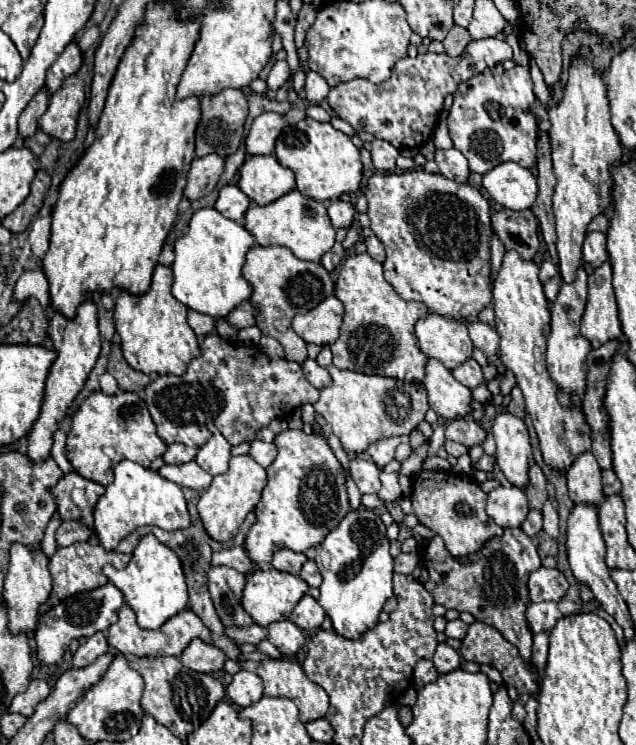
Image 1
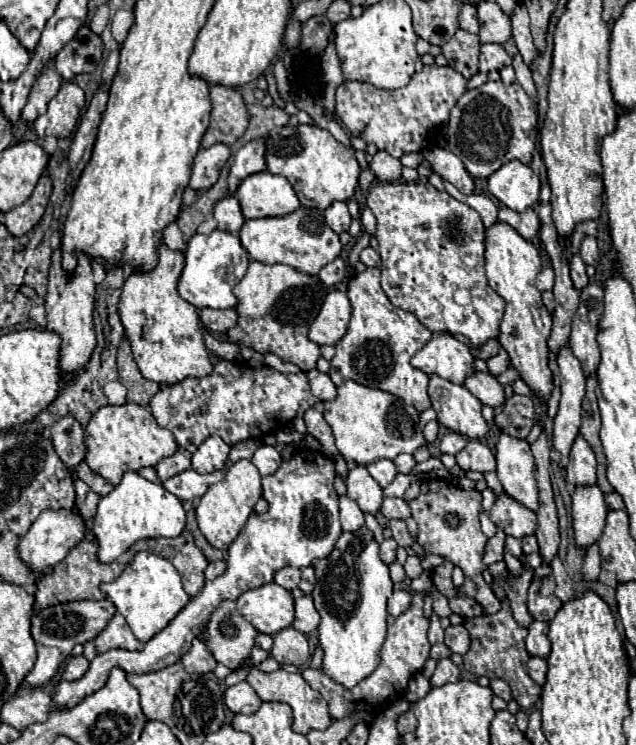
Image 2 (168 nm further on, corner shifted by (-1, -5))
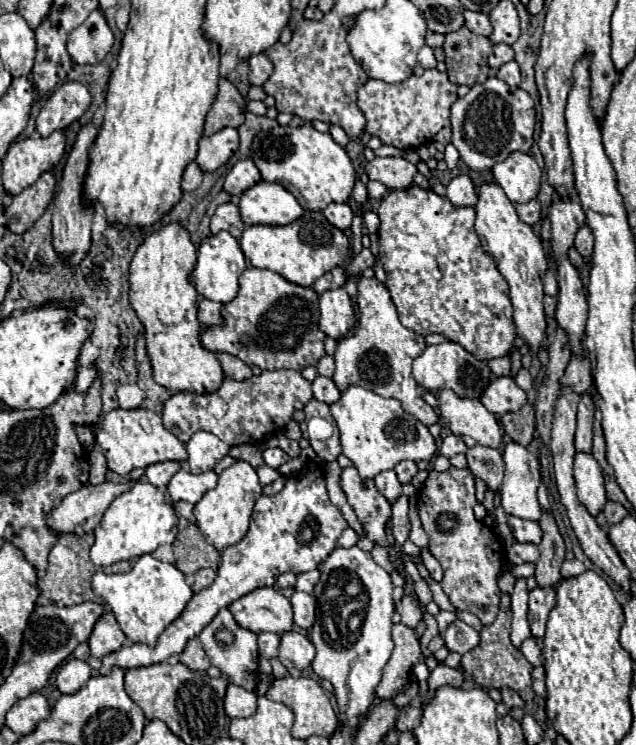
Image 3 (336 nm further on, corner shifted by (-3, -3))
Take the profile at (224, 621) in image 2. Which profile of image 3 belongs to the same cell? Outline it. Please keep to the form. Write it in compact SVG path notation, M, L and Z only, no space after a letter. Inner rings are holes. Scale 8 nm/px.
M222 608L216 618L198 634L206 656L210 658L210 664L220 668L222 678L228 680L228 684L242 686L246 690L256 690L258 684L258 636L250 630L244 630L236 624L228 608Z

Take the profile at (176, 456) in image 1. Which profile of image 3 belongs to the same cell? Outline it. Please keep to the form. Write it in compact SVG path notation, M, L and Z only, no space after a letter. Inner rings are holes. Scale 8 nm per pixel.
M158 462L158 464L152 464L146 468L146 480L150 484L154 484L156 488L164 490L164 486L170 482L170 478L182 470L182 464L180 462Z

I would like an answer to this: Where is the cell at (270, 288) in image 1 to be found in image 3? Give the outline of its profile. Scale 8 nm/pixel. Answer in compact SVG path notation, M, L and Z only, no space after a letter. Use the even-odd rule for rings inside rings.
M248 266L240 276L238 296L222 306L222 324L208 326L200 342L208 352L226 352L262 370L302 370L316 366L326 354L326 334L318 328L318 320L318 294L312 288L292 284L276 272Z

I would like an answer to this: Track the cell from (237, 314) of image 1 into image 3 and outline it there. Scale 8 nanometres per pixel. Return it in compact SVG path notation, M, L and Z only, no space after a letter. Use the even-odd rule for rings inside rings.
M202 298L202 300L200 300L200 304L198 304L198 320L200 320L202 324L206 324L206 326L222 324L220 310L222 310L222 304Z

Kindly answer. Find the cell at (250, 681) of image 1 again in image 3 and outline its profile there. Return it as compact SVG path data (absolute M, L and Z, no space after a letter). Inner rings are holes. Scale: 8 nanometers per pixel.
M230 684L224 698L224 710L230 718L248 718L256 712L256 694Z

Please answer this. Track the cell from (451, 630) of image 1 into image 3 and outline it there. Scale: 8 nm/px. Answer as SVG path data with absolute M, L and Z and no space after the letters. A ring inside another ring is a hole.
M454 620L444 634L444 642L446 642L448 650L458 652L458 654L466 654L478 646L480 634L474 628L470 628L468 624L464 624L462 620Z

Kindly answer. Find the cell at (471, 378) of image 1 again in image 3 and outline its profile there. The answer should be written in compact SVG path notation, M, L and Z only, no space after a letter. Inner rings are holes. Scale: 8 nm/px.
M506 376L492 380L486 392L482 394L482 404L486 406L486 410L500 416L506 412L520 410L526 402L528 402L526 392L518 388L512 378L506 378Z

